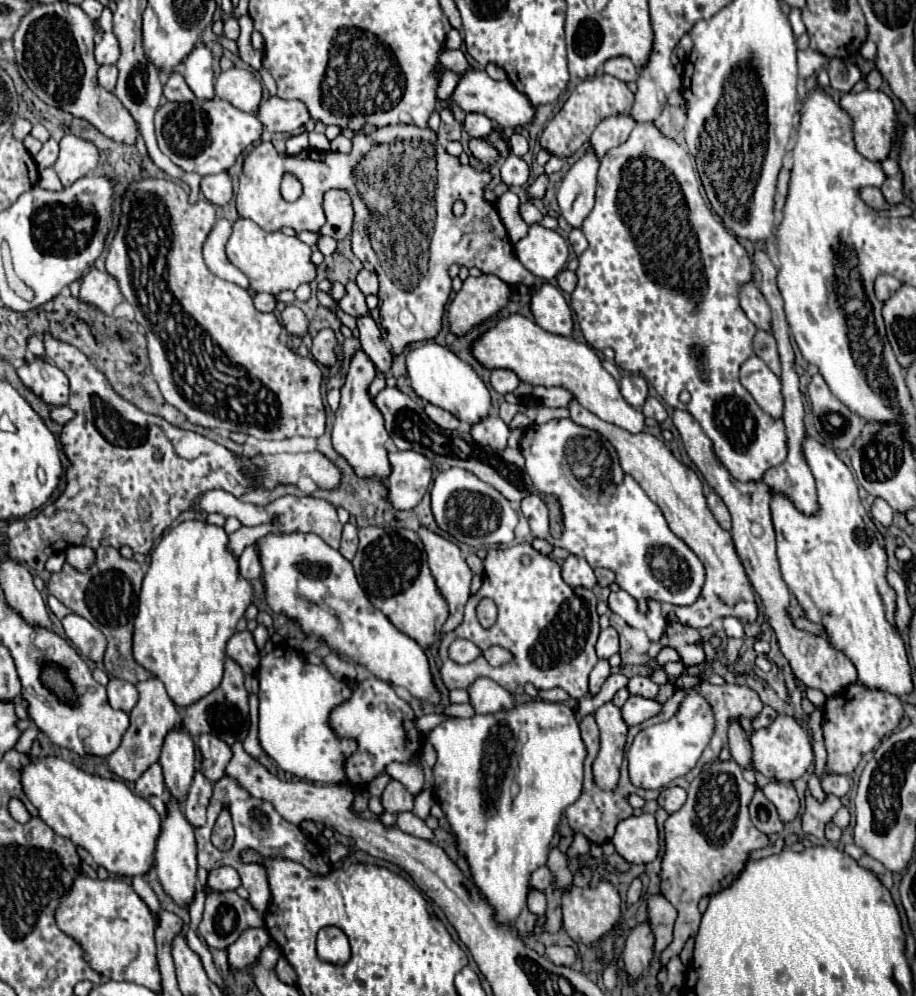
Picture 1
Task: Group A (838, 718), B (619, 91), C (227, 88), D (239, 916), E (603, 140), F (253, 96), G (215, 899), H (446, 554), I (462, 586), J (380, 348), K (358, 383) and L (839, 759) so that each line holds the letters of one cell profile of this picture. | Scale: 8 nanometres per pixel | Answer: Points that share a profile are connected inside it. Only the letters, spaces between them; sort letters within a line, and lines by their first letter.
A L
B
C F
D G
E
H I
J
K

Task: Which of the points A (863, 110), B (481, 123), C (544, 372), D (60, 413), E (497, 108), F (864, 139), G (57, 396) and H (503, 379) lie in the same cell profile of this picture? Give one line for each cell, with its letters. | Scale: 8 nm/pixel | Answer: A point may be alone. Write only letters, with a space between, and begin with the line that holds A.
A F
B
C
D
E
G
H

